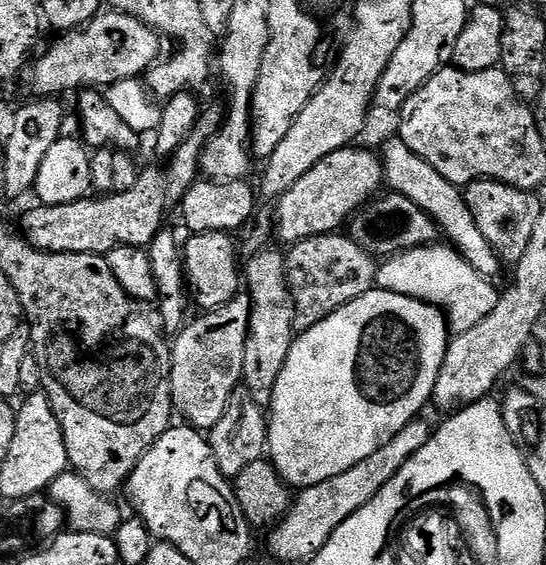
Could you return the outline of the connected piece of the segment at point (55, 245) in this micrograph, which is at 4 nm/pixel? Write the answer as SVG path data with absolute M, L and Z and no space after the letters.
M204 107L197 126L170 156L168 164L171 165L164 172L159 168L144 167L130 190L103 194L95 198L99 200L84 198L68 204L34 206L23 216L21 235L42 252L92 252L95 256L106 256L118 248L146 249L164 227L163 219L167 216L171 200L178 201L200 179L199 160L203 157L203 148L207 145L207 139L223 124L224 115L222 107Z

